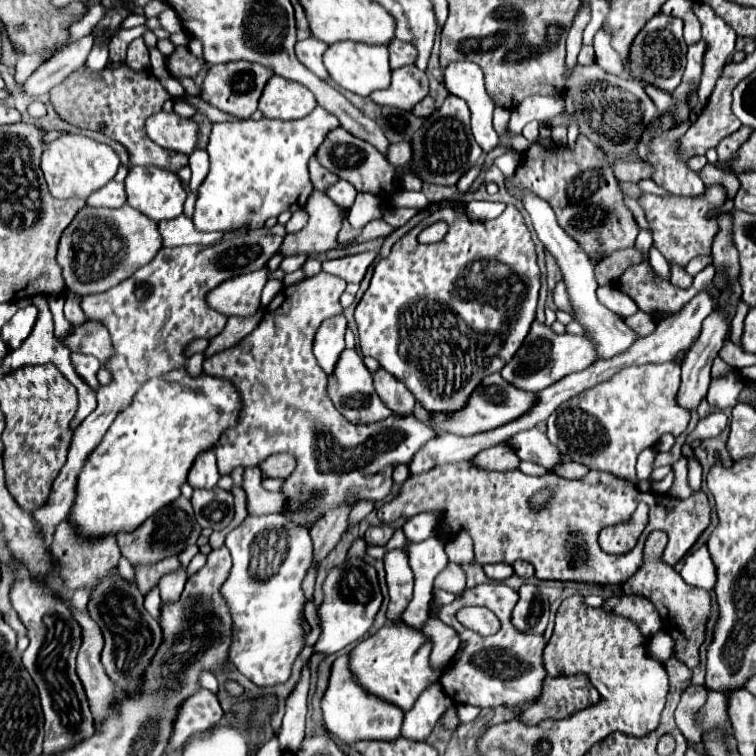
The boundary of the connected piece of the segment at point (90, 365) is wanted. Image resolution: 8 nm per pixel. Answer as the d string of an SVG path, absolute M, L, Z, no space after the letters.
M80 352L72 353L71 359L76 374L78 374L94 392L98 392L100 382L96 380L96 374L98 374L98 370L100 370L100 362L96 362L95 357L90 355L86 356L80 354Z

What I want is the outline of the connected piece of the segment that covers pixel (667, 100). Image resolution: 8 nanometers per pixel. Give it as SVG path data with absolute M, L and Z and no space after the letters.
M644 84L644 90L648 90L648 96L656 102L658 114L662 114L664 110L668 110L668 108L672 106L672 96L670 96L670 92L662 92L662 90L658 90L658 88L654 88L654 86L648 86L648 84Z

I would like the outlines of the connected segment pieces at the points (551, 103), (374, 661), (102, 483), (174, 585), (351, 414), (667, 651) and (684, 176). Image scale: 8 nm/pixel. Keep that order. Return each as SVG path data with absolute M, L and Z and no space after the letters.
M528 96L520 106L512 110L510 128L508 132L522 134L522 128L532 120L550 120L556 118L564 110L562 98L548 98L548 96Z
M392 622L392 624L384 624L374 636L362 640L352 650L350 668L356 676L356 682L364 690L408 712L414 706L416 698L428 686L440 680L440 672L432 670L430 666L430 660L428 660L430 652L432 652L432 642L420 630L408 626L406 622Z
M174 370L166 376L148 380L138 390L132 406L128 406L128 410L124 410L124 414L120 414L120 418L108 428L100 446L90 454L80 472L70 522L80 534L88 534L88 538L134 530L134 526L140 526L156 510L168 506L180 496L180 486L186 482L196 456L210 450L228 428L236 426L242 408L244 404L238 388L226 378L214 378L204 372L200 376L188 376L186 370Z
M186 566L174 570L174 572L168 572L160 578L158 582L158 588L160 588L160 596L162 600L172 600L172 598L180 598L180 590L184 588L184 582L186 582L188 574L186 574Z
M344 350L340 356L340 362L336 364L334 374L328 378L328 394L330 400L334 402L336 410L350 420L352 424L370 424L370 422L380 422L384 418L388 418L392 412L384 406L384 402L380 402L380 396L374 390L372 384L372 374L370 370L364 366L362 358L356 354L356 350Z
M658 632L656 634L656 658L660 662L666 662L670 658L670 654L672 654L672 648L674 648L672 638L666 632Z
M686 120L684 124L666 132L658 132L656 126L658 122L654 122L656 134L652 140L652 154L648 156L648 162L656 170L652 180L676 196L704 196L706 184L702 182L700 174L692 172L688 162L680 158L680 152L676 152L678 140L688 130L690 122Z

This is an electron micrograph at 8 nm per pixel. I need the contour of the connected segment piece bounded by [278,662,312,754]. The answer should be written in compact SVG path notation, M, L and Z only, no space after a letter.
M310 662L302 668L302 676L300 682L296 684L296 688L292 690L292 694L286 700L286 714L284 714L284 722L282 728L278 732L280 738L280 748L284 752L296 752L296 748L300 746L300 742L304 740L304 722L306 722L306 714L308 714L308 690L310 690Z

